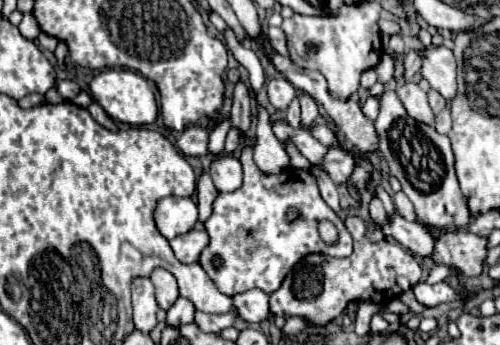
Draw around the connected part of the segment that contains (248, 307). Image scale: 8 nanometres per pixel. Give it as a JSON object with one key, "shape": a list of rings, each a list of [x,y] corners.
{"shape":[[[250,289],[234,295],[238,315],[248,323],[260,323],[270,315],[270,295],[262,289]]]}

